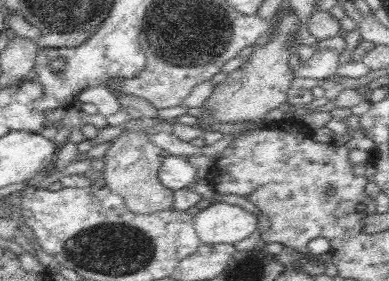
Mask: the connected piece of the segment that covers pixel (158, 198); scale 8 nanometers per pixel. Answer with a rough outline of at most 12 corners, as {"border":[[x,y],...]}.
{"border":[[146,131],[122,133],[104,156],[105,177],[126,209],[174,209],[158,176],[169,154]]}

